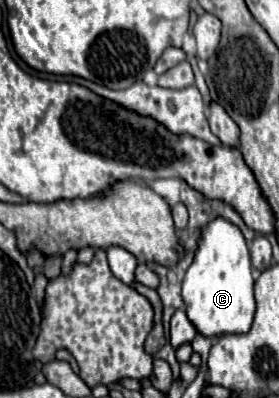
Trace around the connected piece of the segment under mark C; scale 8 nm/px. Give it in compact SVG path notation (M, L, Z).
M217 218L203 228L195 260L183 278L183 302L187 318L205 338L249 332L255 314L253 274L245 238L231 222Z

